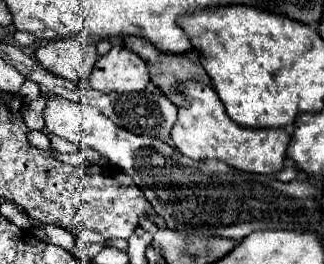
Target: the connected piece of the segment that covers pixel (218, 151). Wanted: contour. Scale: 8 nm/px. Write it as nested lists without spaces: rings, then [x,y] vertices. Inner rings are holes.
[[[189,81],[181,85],[183,95],[189,99],[189,107],[179,109],[177,123],[171,131],[171,141],[175,149],[179,149],[189,159],[219,159],[223,163],[229,163],[231,167],[247,173],[261,173],[261,175],[275,175],[283,169],[289,135],[283,129],[243,129],[235,125],[219,95],[213,91],[213,87]]]

